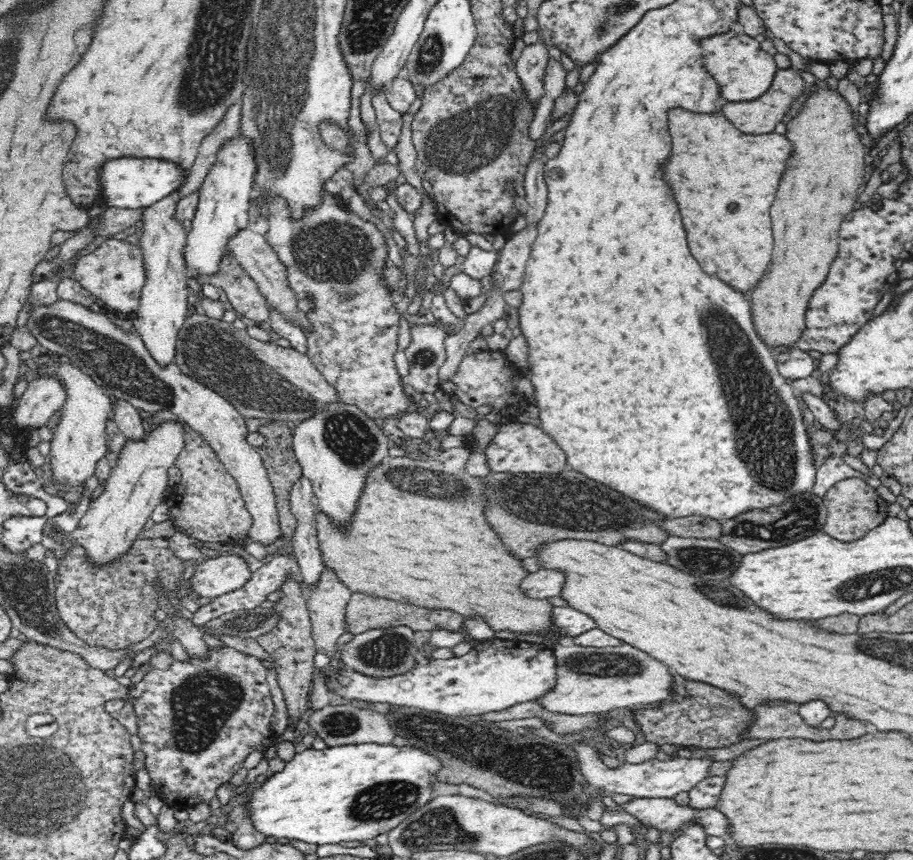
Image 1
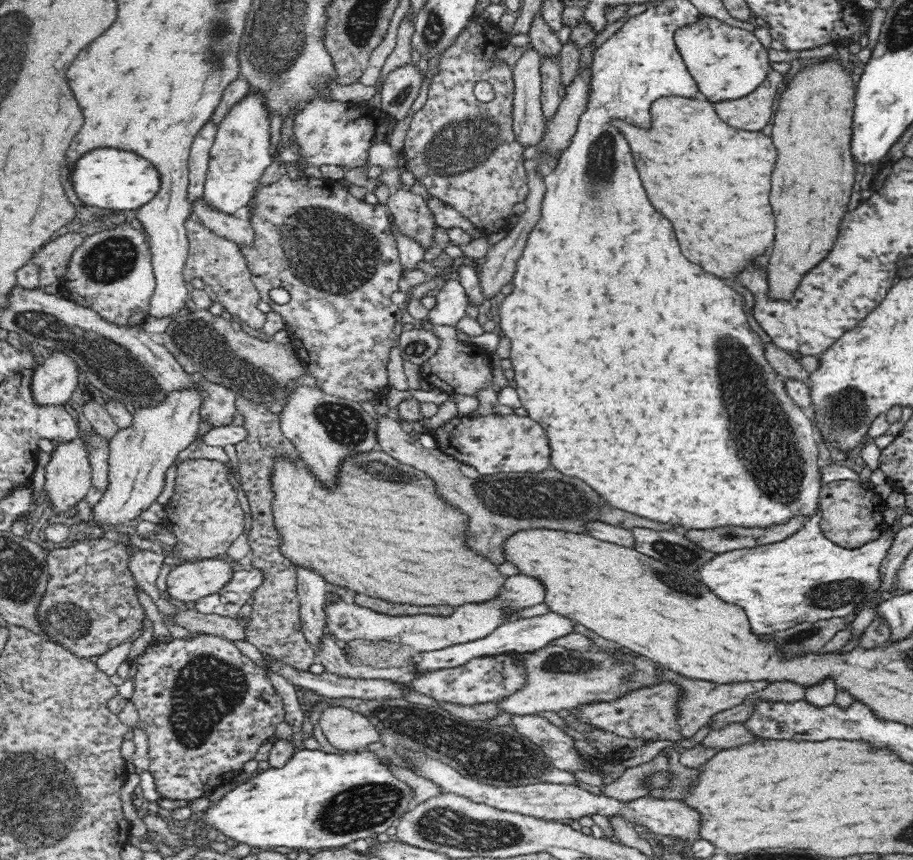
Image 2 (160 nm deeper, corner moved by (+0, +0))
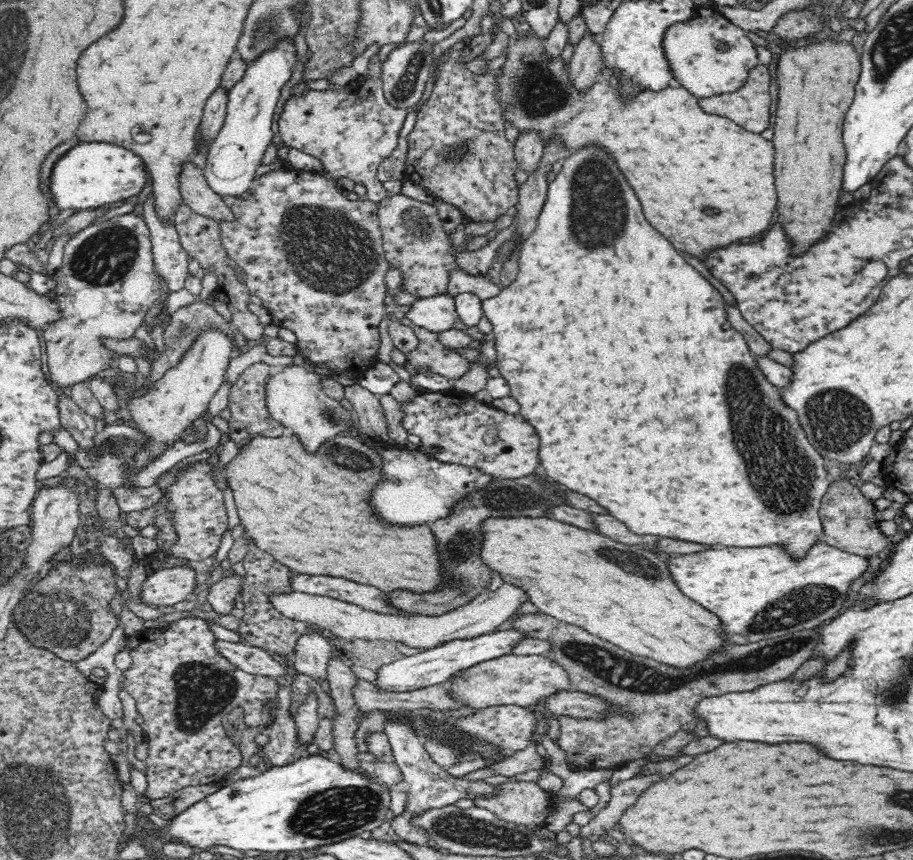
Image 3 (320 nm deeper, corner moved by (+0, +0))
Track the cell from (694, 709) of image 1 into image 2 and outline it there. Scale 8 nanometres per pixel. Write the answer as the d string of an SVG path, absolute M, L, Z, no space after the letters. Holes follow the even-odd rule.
M658 683L642 690L628 691L619 698L608 702L586 702L576 706L578 713L574 718L581 723L590 724L598 729L614 732L626 738L651 738L657 740L680 740L680 725L676 723L676 700L679 690L674 683Z

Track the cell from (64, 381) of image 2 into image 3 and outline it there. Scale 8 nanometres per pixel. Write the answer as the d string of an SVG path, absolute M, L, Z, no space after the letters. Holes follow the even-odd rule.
M130 212L128 214L122 214L122 216L114 216L111 220L105 222L94 223L87 226L84 230L81 230L78 234L75 234L71 239L66 241L64 246L62 265L52 276L56 280L56 288L44 294L44 297L48 297L50 301L56 301L58 303L58 313L60 318L58 320L52 320L48 322L43 329L43 336L46 343L46 354L48 355L48 372L50 372L50 380L54 384L58 384L60 388L64 386L72 386L72 384L85 382L95 375L105 375L110 368L115 366L115 360L118 357L117 354L110 350L105 344L104 339L110 339L114 341L128 340L134 336L134 332L142 326L144 317L148 314L151 306L160 298L160 281L158 275L156 275L153 263L153 252L151 245L151 236L148 225L143 215L137 214L137 212Z

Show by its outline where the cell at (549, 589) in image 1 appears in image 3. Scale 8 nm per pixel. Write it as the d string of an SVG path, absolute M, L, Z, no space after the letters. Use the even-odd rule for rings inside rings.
M504 583L496 591L486 590L476 598L473 598L468 604L459 606L456 610L441 614L440 616L424 616L408 614L407 617L402 615L380 614L374 611L367 611L362 607L344 602L329 596L318 596L313 594L306 594L300 591L292 592L272 592L268 594L268 603L272 603L274 609L278 613L284 615L286 618L290 618L295 621L303 622L309 627L316 626L319 630L324 630L326 634L332 634L345 638L346 640L356 639L370 639L370 640L388 640L390 642L404 642L412 648L436 648L444 644L445 642L464 640L466 638L476 638L488 634L490 630L494 630L496 626L500 626L502 622L506 622L512 614L516 614L520 602L526 602L526 591L518 589L518 587Z

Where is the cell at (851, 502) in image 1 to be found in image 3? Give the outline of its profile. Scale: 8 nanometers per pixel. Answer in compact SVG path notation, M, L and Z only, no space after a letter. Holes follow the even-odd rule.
M841 477L832 481L830 489L822 497L820 507L821 525L823 526L822 541L837 550L869 559L877 556L885 548L890 540L879 527L876 519L876 507L872 501L868 501L861 491Z

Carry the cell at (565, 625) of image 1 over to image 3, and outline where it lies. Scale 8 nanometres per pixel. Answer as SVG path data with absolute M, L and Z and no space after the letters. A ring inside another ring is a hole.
M511 628L508 631L497 631L476 638L450 641L412 656L400 656L395 661L381 666L376 670L377 677L372 683L384 691L396 692L397 694L412 692L440 683L444 684L444 680L448 676L456 674L458 670L464 670L485 660L507 655L508 650L522 639L522 633Z

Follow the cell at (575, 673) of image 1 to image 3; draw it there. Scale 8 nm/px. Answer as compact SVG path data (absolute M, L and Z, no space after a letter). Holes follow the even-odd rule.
M512 653L492 660L458 670L456 674L444 680L449 696L459 704L470 708L486 708L486 706L516 705L522 708L535 708L542 704L548 696L559 691L570 691L568 673L558 663L550 661L544 655L518 656Z

